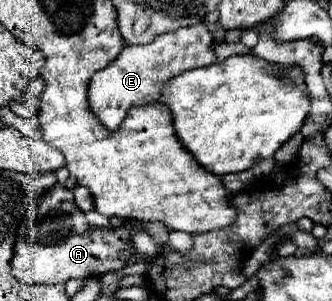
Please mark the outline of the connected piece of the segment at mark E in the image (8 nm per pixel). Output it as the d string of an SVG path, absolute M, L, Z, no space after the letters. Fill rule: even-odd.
M197 23L185 29L177 29L173 33L159 35L149 45L127 45L119 53L119 57L113 63L109 63L109 67L101 69L91 77L89 107L103 123L103 127L115 131L123 123L131 107L159 101L161 89L169 79L173 79L175 75L187 69L207 67L211 63L215 63L213 37L205 23Z

